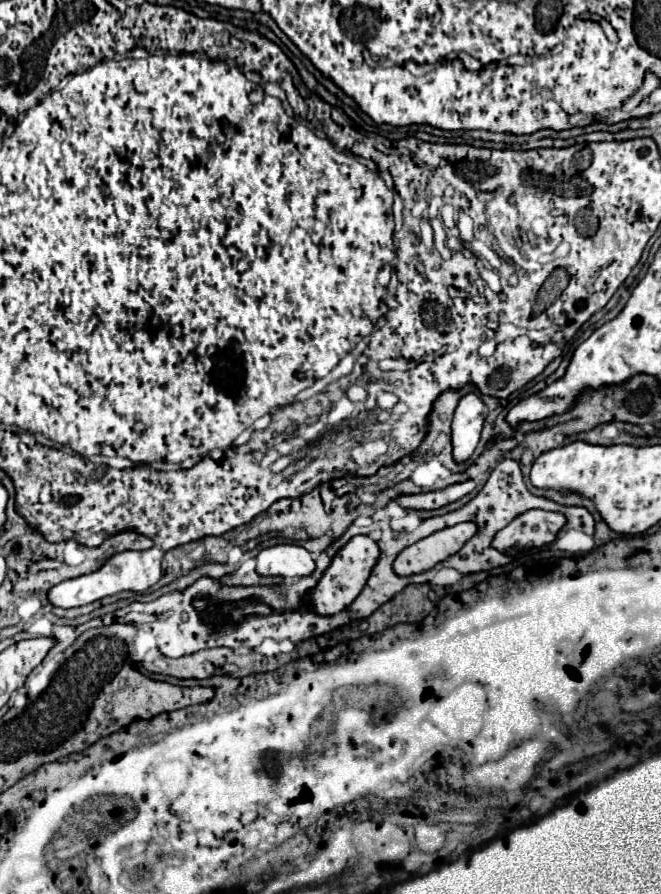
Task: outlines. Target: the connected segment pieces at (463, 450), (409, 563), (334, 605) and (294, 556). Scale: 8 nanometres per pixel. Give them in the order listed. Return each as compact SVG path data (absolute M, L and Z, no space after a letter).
M475 392L465 394L459 400L455 416L453 416L451 442L453 442L453 458L457 462L463 462L473 454L481 436L483 422L485 422L483 400Z
M462 522L461 526L447 528L443 532L435 532L413 546L405 548L395 560L395 572L399 576L411 576L429 570L439 564L447 556L452 556L474 536L477 530L473 522Z
M359 534L353 536L331 560L329 568L323 572L323 576L319 578L317 586L311 588L305 598L303 598L303 608L309 612L315 612L317 616L335 616L337 612L345 610L363 590L363 586L369 580L369 574L373 570L373 566L379 560L379 546L375 540L371 540L371 536Z
M277 544L257 554L257 572L263 576L301 578L315 570L311 554L295 544Z

